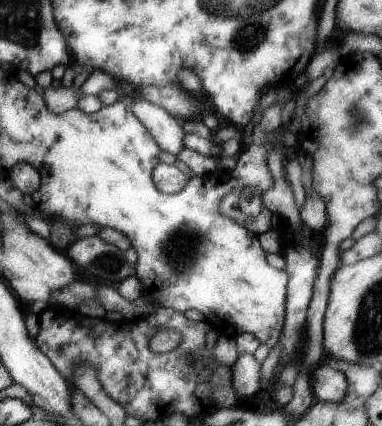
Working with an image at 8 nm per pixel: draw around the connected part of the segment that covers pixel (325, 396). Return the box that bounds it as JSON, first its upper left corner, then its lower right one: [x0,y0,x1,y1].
[312,363,349,403]

